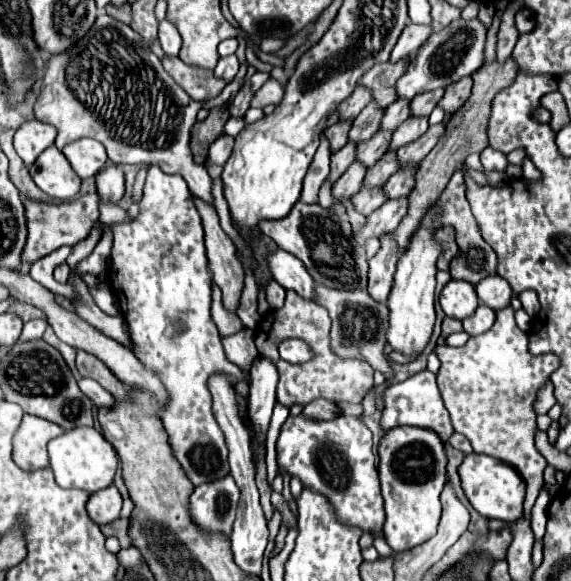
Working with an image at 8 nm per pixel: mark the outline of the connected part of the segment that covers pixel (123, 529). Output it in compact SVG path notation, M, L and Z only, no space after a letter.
M119 518L119 520L111 522L111 524L103 524L101 526L101 532L105 536L117 536L119 542L121 542L121 548L127 548L127 546L131 546L131 540L127 536L127 526L129 526L129 520Z

